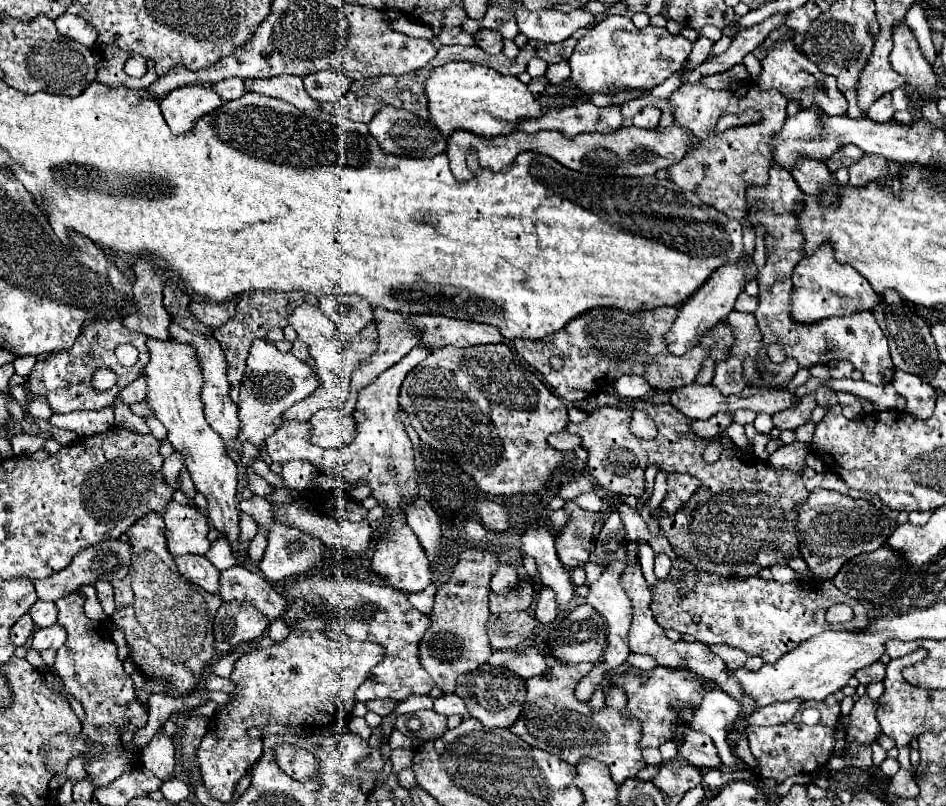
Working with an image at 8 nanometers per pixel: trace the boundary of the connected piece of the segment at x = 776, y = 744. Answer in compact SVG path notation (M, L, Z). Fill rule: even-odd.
M832 695L820 703L808 701L802 703L798 713L782 725L774 727L748 727L748 741L750 741L750 751L758 761L758 775L760 777L772 777L778 781L778 785L792 775L800 775L802 771L818 771L822 765L818 757L830 757L834 753L834 743L836 743L836 723L840 719L840 701ZM806 707L816 707L820 711L820 721L812 727L802 723L802 711Z

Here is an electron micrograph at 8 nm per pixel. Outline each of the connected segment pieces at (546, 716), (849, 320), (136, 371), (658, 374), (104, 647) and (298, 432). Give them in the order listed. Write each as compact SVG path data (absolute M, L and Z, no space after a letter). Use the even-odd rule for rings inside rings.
M592 663L578 665L556 665L552 669L552 677L536 677L526 681L528 701L524 705L524 713L520 713L516 725L512 725L512 733L516 733L528 745L552 753L566 763L576 763L580 757L594 757L608 765L612 779L616 785L622 785L626 779L636 777L636 773L646 767L646 761L636 749L636 741L640 739L640 729L632 725L632 721L622 719L622 709L626 705L626 697L622 689L608 687L606 689L606 709L592 711L588 705L582 705L574 697L574 687L578 681L588 675Z
M772 163L770 169L770 181L764 189L748 189L748 201L754 211L750 215L750 223L762 223L768 233L772 233L778 243L776 249L768 255L766 267L758 273L758 309L754 311L754 317L758 321L758 327L764 335L762 347L768 349L772 345L780 345L786 357L794 357L800 367L810 369L812 365L828 365L830 361L850 361L854 369L860 369L864 373L864 381L872 385L888 385L894 379L894 363L890 359L888 341L882 335L876 317L872 311L858 311L842 319L822 319L812 325L792 321L790 305L792 305L792 271L804 257L802 245L804 237L800 235L800 221L798 213L804 209L804 193L798 187L798 183L790 177L790 173L784 173L784 169L776 167ZM758 201L764 203L764 209L758 209Z
M116 319L116 321L96 321L96 323L88 325L88 329L84 329L84 333L80 333L80 337L76 339L76 345L72 345L72 349L52 353L46 361L38 361L34 365L34 369L28 377L28 393L30 393L30 397L44 395L54 413L70 413L70 411L82 411L82 409L102 409L116 399L116 393L120 389L124 389L128 383L132 383L136 377L140 377L148 359L150 359L150 353L146 349L146 337L144 335L124 329L120 319ZM120 343L130 343L140 351L136 365L122 367L116 361L114 349ZM98 367L110 367L112 371L118 373L118 383L112 389L102 391L102 393L94 391L92 385L90 385L92 373Z
M678 305L678 307L654 307L654 309L642 309L642 311L638 311L638 313L628 313L628 311L614 309L614 307L596 307L596 309L590 309L588 313L582 313L580 317L574 317L572 321L568 321L568 323L564 325L564 329L560 329L560 331L548 335L548 337L542 337L542 339L524 339L524 337L520 337L520 339L514 341L514 347L516 347L516 351L518 351L520 357L544 375L544 379L546 380L546 383L552 387L552 391L554 391L560 399L566 399L568 403L578 401L578 399L586 399L586 397L590 397L590 395L598 395L598 391L606 391L608 385L612 385L612 381L616 381L616 379L622 377L622 375L640 375L640 377L644 377L644 379L648 381L648 385L650 385L652 389L656 389L656 391L658 391L658 389L662 389L662 391L672 391L672 389L678 389L680 385L690 385L690 383L694 383L696 375L702 371L702 361L704 361L704 357L710 355L710 357L714 359L714 363L726 361L726 359L730 357L730 347L732 347L732 343L734 343L734 329L732 329L732 325L730 325L728 321L720 321L720 323L716 323L712 329L708 329L708 333L704 333L704 335L700 337L700 341L698 341L698 343L696 343L688 353L684 353L684 355L680 355L680 357L678 357L678 355L672 355L672 353L668 351L666 333L668 333L670 327L674 325L680 307L682 307L682 305ZM552 357L560 357L560 359L562 359L562 369L560 369L560 371L552 369L552 365L550 365L550 359L552 359Z
M70 593L68 597L56 601L58 623L66 629L68 639L56 651L56 663L54 663L54 673L62 677L64 689L74 699L78 699L86 711L86 719L82 723L82 735L76 739L68 739L66 734L56 735L44 753L48 755L48 769L60 775L64 773L68 759L72 757L88 759L90 749L84 745L86 739L102 743L106 753L102 755L100 761L88 763L86 771L92 777L94 785L106 785L114 781L118 775L130 771L132 763L140 761L140 751L132 747L132 735L136 729L146 725L148 713L136 701L132 677L126 675L122 661L118 659L116 643L110 641L110 633L104 631L104 625L100 621L88 619L82 611L82 605L84 599L80 597L80 593Z
M418 345L404 357L404 361L398 361L392 365L392 369L386 369L372 381L372 385L364 387L358 395L358 403L354 409L356 415L356 437L350 445L342 449L322 449L310 441L310 425L308 423L288 423L282 425L274 435L266 439L266 451L272 457L272 461L284 465L288 461L300 459L308 461L316 467L318 473L324 473L326 477L334 479L346 479L350 485L366 485L372 489L372 497L378 499L378 505L386 511L386 529L380 535L380 539L374 543L374 555L370 561L370 567L376 575L382 575L392 587L402 591L422 591L430 583L430 569L426 553L410 529L406 521L406 499L418 497L420 485L416 475L416 459L412 451L410 437L404 429L404 423L400 419L400 403L398 403L398 391L408 375L410 369L414 369L420 361L424 361L430 355L432 349Z

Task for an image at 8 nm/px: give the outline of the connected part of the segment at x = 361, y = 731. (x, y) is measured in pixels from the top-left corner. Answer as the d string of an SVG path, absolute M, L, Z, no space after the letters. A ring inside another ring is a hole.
M352 717L350 723L348 723L348 729L350 729L352 733L358 733L360 737L366 737L366 739L372 735L372 729L368 727L368 723L366 723L364 717Z

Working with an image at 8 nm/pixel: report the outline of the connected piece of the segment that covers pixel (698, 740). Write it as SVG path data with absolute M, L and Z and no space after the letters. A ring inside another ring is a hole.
M684 731L684 745L678 747L680 757L688 759L692 765L704 769L704 765L720 765L720 755L714 741L704 733Z

